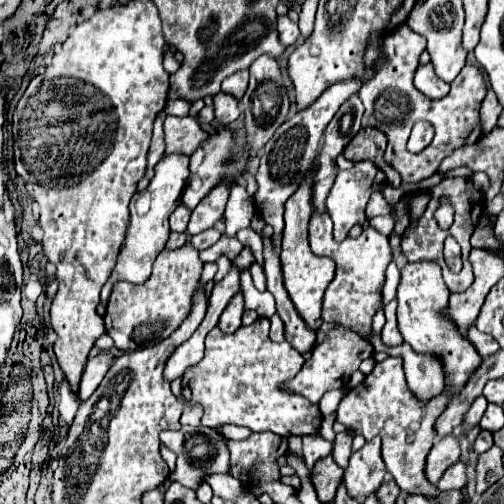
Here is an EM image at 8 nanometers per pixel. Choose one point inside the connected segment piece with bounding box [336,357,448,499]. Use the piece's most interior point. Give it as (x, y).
(383, 405)

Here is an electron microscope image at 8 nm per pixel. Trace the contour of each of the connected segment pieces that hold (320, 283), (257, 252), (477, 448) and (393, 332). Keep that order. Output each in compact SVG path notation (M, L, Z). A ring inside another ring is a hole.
M306 179L306 185L298 187L298 193L286 201L286 213L284 213L284 235L282 235L282 251L280 251L280 261L282 261L282 273L284 273L284 285L286 291L290 293L290 299L298 313L304 317L306 325L312 325L312 329L318 329L320 321L320 309L322 309L322 293L326 285L332 281L334 275L334 261L326 257L314 257L310 253L308 241L306 241L306 229L308 221L312 217L310 209L310 185L312 179Z
M251 227L241 229L236 238L244 245L248 246L254 255L256 262L263 265L263 242L259 234L257 234Z
M480 431L480 435L478 435L478 439L476 439L472 451L480 455L480 453L488 451L492 445L494 445L494 443L492 443L492 433L490 433L490 431Z
M392 299L386 307L386 323L384 323L384 329L382 329L382 341L386 345L400 345L402 343L402 335L398 333L398 327L396 327L396 299Z

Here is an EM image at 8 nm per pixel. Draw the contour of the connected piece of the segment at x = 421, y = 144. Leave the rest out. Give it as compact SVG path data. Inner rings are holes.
M426 121L416 123L412 129L412 135L408 139L408 151L412 151L412 153L422 151L426 145L430 145L432 137L434 137L434 127L430 123L426 123Z

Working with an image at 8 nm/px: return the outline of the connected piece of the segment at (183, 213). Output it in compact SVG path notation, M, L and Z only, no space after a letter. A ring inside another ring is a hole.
M184 205L176 207L176 211L170 215L170 231L184 233L188 225L188 217L190 217L190 209L186 209Z

